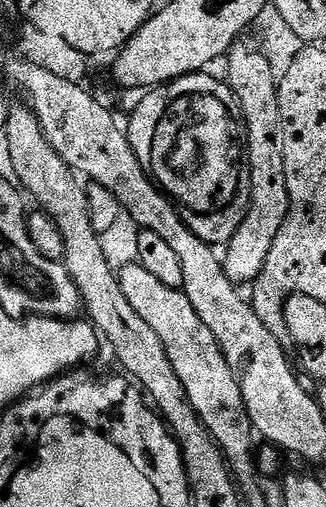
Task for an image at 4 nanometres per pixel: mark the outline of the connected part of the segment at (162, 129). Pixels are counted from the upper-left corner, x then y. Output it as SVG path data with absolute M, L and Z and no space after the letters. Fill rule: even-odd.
M193 74L191 76L183 76L177 80L170 81L169 84L162 84L158 88L145 91L143 95L141 95L144 97L141 98L140 105L133 110L132 117L129 118L128 124L126 123L126 135L128 137L128 141L130 142L130 146L134 150L134 154L138 158L138 162L142 162L144 172L149 178L151 178L152 183L155 184L165 196L174 201L177 210L180 212L182 222L186 222L186 226L189 228L189 230L194 234L198 234L198 238L202 238L202 242L206 242L207 244L213 246L224 246L227 245L230 238L234 238L234 234L238 230L238 226L242 226L242 218L246 218L246 214L248 213L248 203L250 202L248 128L246 125L244 125L244 116L240 112L240 107L236 101L236 96L232 93L231 88L228 87L227 83L225 83L223 79L215 80L214 77L208 75L209 74ZM224 120L226 120L226 122L228 122L228 126L230 126L230 140L228 140L226 148L224 148L224 150L220 150L220 152L222 152L222 154L220 154L220 158L218 158L218 154L216 154L216 156L210 156L212 144L208 144L208 142L210 142L210 140L216 140L216 138L206 138L206 136L202 136L202 130L204 130L204 128L208 128L208 130L212 132L214 128L218 128L218 124L224 124ZM238 190L242 190L242 192L240 192L240 196L236 198L236 204L234 204L236 208L228 208L226 212L220 212L220 214L218 214L218 212L216 212L216 204L226 202L226 200L230 198L230 194L234 194L234 192L238 192Z

